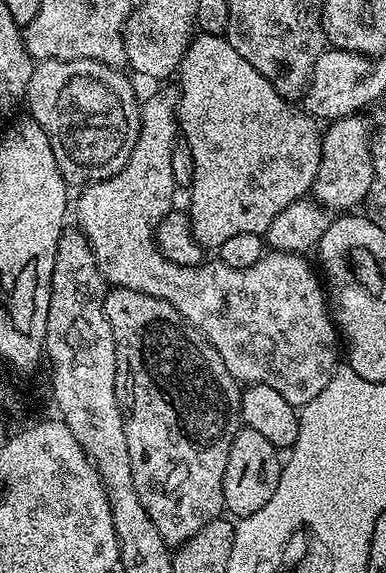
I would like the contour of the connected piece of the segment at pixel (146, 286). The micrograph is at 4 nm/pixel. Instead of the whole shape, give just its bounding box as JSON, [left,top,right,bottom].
[73,90,341,406]

